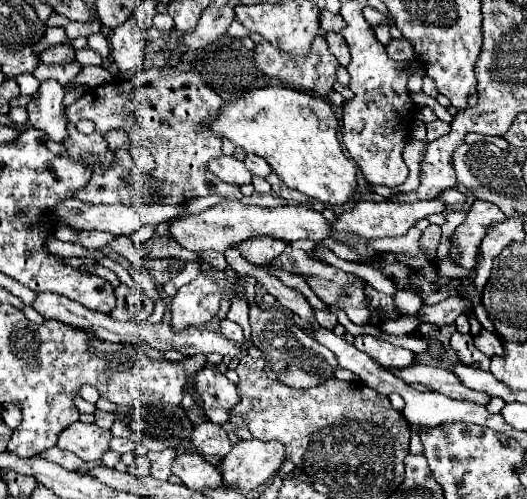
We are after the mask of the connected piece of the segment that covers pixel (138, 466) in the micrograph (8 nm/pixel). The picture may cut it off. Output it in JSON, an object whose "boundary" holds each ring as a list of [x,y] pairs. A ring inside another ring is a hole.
{"boundary":[[[136,457],[136,461],[130,465],[130,473],[136,477],[150,475],[150,461],[148,457]]]}

